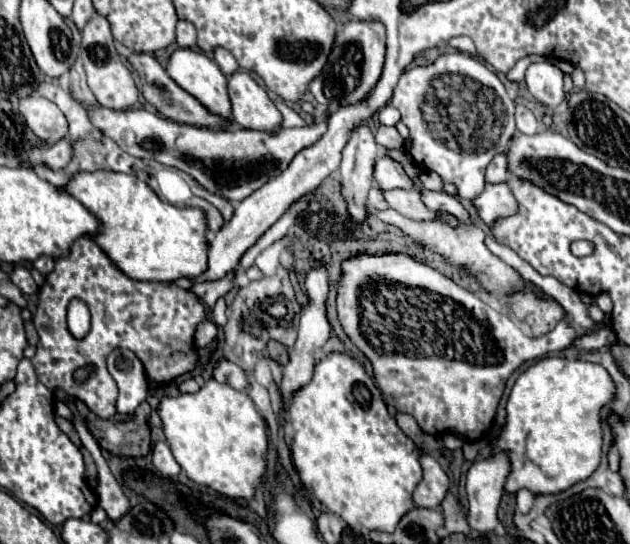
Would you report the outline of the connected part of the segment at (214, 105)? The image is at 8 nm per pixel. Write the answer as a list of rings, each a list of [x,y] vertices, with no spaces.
[[[179,49],[171,55],[169,65],[167,65],[167,73],[181,89],[185,89],[189,95],[193,95],[209,113],[219,115],[229,121],[233,119],[231,101],[229,101],[229,93],[227,93],[227,77],[221,73],[221,69],[217,67],[217,63],[213,59],[209,59],[201,51]]]

